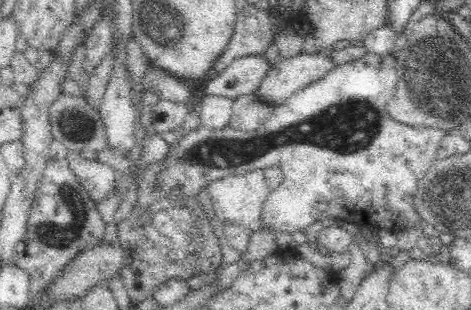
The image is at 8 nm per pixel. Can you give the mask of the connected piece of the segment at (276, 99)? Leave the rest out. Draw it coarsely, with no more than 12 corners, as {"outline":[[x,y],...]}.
{"outline":[[321,52],[281,58],[255,94],[276,107],[336,64]]}

